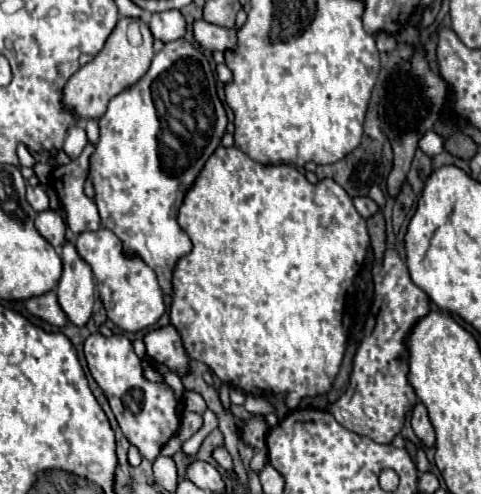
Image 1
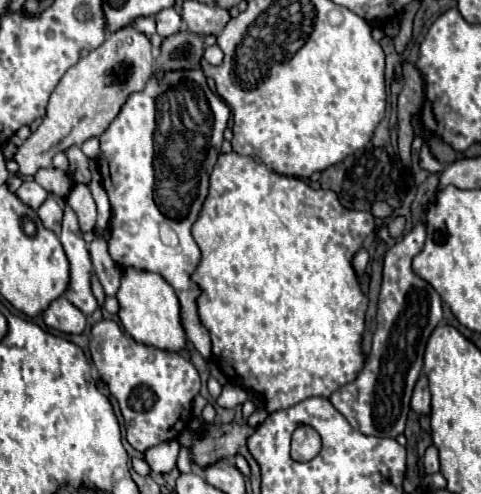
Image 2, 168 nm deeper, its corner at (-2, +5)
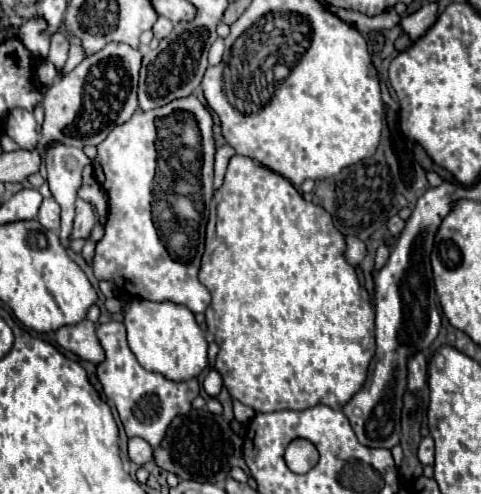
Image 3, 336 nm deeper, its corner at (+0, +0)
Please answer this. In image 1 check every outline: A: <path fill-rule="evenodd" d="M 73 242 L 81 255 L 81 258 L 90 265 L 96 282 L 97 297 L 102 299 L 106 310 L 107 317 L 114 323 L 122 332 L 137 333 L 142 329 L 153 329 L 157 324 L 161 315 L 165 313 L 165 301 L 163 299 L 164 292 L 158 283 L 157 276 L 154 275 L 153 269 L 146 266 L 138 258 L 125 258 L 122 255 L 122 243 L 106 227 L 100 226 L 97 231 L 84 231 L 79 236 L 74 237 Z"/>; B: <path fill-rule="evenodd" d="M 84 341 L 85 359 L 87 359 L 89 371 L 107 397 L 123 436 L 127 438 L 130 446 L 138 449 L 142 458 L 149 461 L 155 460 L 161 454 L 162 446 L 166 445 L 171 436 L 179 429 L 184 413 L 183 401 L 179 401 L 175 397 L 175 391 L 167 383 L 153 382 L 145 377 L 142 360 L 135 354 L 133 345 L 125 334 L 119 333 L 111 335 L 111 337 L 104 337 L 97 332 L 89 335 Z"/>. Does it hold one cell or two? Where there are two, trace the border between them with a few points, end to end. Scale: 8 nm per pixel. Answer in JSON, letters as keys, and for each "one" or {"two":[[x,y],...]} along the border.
{"A":"one","B":"one"}

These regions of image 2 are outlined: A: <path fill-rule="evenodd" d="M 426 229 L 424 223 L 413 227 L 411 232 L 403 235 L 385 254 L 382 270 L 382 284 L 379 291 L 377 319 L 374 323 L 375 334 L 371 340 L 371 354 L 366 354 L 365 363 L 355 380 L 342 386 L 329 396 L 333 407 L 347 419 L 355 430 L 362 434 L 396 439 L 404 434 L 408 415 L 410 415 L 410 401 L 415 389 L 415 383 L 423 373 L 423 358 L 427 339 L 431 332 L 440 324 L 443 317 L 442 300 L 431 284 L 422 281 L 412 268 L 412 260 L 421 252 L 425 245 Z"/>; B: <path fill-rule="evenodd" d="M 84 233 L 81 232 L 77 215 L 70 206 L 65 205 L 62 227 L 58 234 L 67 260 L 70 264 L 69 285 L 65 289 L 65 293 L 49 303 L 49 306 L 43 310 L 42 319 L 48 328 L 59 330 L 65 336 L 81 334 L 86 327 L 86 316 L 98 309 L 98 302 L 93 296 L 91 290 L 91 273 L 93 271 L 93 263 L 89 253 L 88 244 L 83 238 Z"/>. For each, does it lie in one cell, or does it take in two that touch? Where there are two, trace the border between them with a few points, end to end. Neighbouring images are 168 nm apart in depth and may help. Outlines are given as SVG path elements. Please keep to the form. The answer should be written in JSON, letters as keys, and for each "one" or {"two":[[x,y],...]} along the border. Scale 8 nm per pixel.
{"A":"one","B":{"two":[[64,294],[75,306],[86,315]]}}

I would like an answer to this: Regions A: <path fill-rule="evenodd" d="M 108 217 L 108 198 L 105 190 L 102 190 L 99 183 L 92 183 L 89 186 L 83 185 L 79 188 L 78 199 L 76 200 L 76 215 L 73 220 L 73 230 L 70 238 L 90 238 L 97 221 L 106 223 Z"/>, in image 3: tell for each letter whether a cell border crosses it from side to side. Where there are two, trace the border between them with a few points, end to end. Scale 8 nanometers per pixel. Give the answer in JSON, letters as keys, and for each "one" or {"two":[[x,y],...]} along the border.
{"A":{"two":[[78,198],[80,197],[90,204],[97,220]]}}

